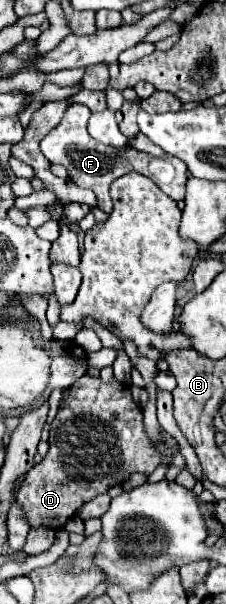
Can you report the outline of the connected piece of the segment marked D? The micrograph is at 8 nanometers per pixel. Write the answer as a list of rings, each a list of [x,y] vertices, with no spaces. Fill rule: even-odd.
[[[84,375],[80,377],[66,393],[64,401],[60,401],[60,411],[56,419],[50,423],[50,451],[42,459],[42,463],[34,465],[16,493],[16,503],[22,507],[22,513],[30,527],[48,527],[62,529],[70,517],[78,513],[78,509],[94,499],[100,493],[106,493],[110,487],[124,483],[132,473],[150,475],[162,461],[160,453],[150,445],[144,425],[142,425],[142,409],[132,399],[130,385],[112,379],[104,383],[100,377]]]

